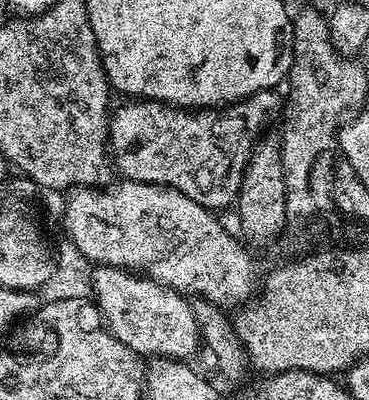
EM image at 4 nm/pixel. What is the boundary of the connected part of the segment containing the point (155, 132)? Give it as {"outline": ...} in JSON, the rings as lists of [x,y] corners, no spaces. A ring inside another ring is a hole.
{"outline":[[[272,90],[257,91],[248,99],[234,101],[228,105],[222,105],[216,109],[186,109],[183,107],[175,107],[168,103],[154,103],[152,101],[125,101],[121,108],[112,112],[109,120],[109,150],[111,152],[111,162],[115,168],[116,174],[122,180],[130,183],[153,183],[156,187],[170,187],[179,193],[183,193],[187,197],[191,197],[191,201],[195,201],[199,205],[210,209],[218,209],[217,207],[225,207],[236,200],[237,195],[241,192],[241,182],[245,176],[245,170],[249,164],[249,158],[253,152],[253,145],[258,139],[262,138],[265,126],[269,123],[269,118],[277,111],[277,99]]]}

